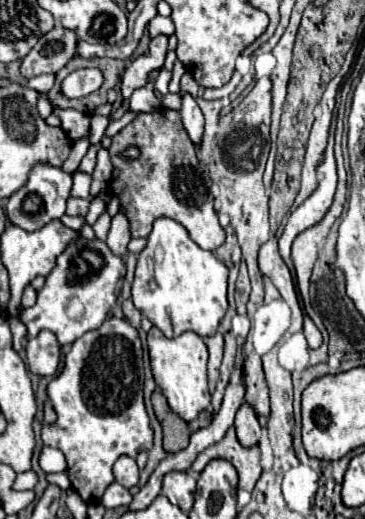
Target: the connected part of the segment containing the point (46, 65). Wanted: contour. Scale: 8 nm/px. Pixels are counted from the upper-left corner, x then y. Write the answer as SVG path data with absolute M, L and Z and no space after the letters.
M55 25L37 41L37 45L21 61L21 75L25 79L33 79L43 73L61 71L73 57L75 47L77 35L61 25Z

